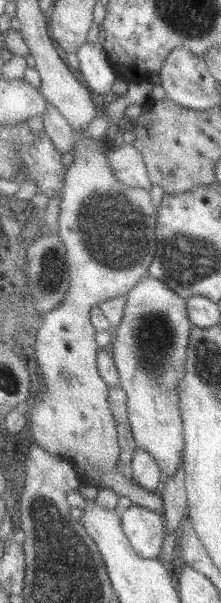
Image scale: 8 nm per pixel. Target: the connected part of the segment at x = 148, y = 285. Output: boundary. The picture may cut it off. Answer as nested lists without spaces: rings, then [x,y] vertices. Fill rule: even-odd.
[[[145,276],[127,294],[124,320],[115,332],[110,351],[120,372],[120,387],[128,396],[128,417],[137,446],[157,460],[170,479],[184,464],[184,419],[180,409],[180,380],[184,378],[190,336],[194,325],[189,319],[188,302],[165,281]]]

